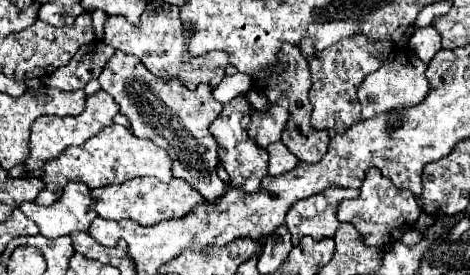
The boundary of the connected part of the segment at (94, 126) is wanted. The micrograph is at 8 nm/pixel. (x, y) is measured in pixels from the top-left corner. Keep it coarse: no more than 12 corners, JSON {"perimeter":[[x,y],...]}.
{"perimeter":[[104,90],[78,116],[42,116],[30,128],[24,170],[112,124],[118,104]]}

